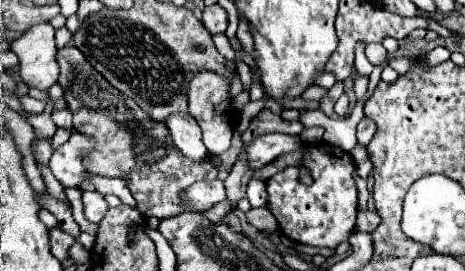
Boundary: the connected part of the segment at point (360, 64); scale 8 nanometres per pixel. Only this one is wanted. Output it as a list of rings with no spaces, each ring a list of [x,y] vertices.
[[[359,41],[356,45],[355,50],[355,68],[357,72],[361,75],[370,75],[373,71],[374,66],[368,61],[365,56],[365,46],[366,44],[362,41]]]

